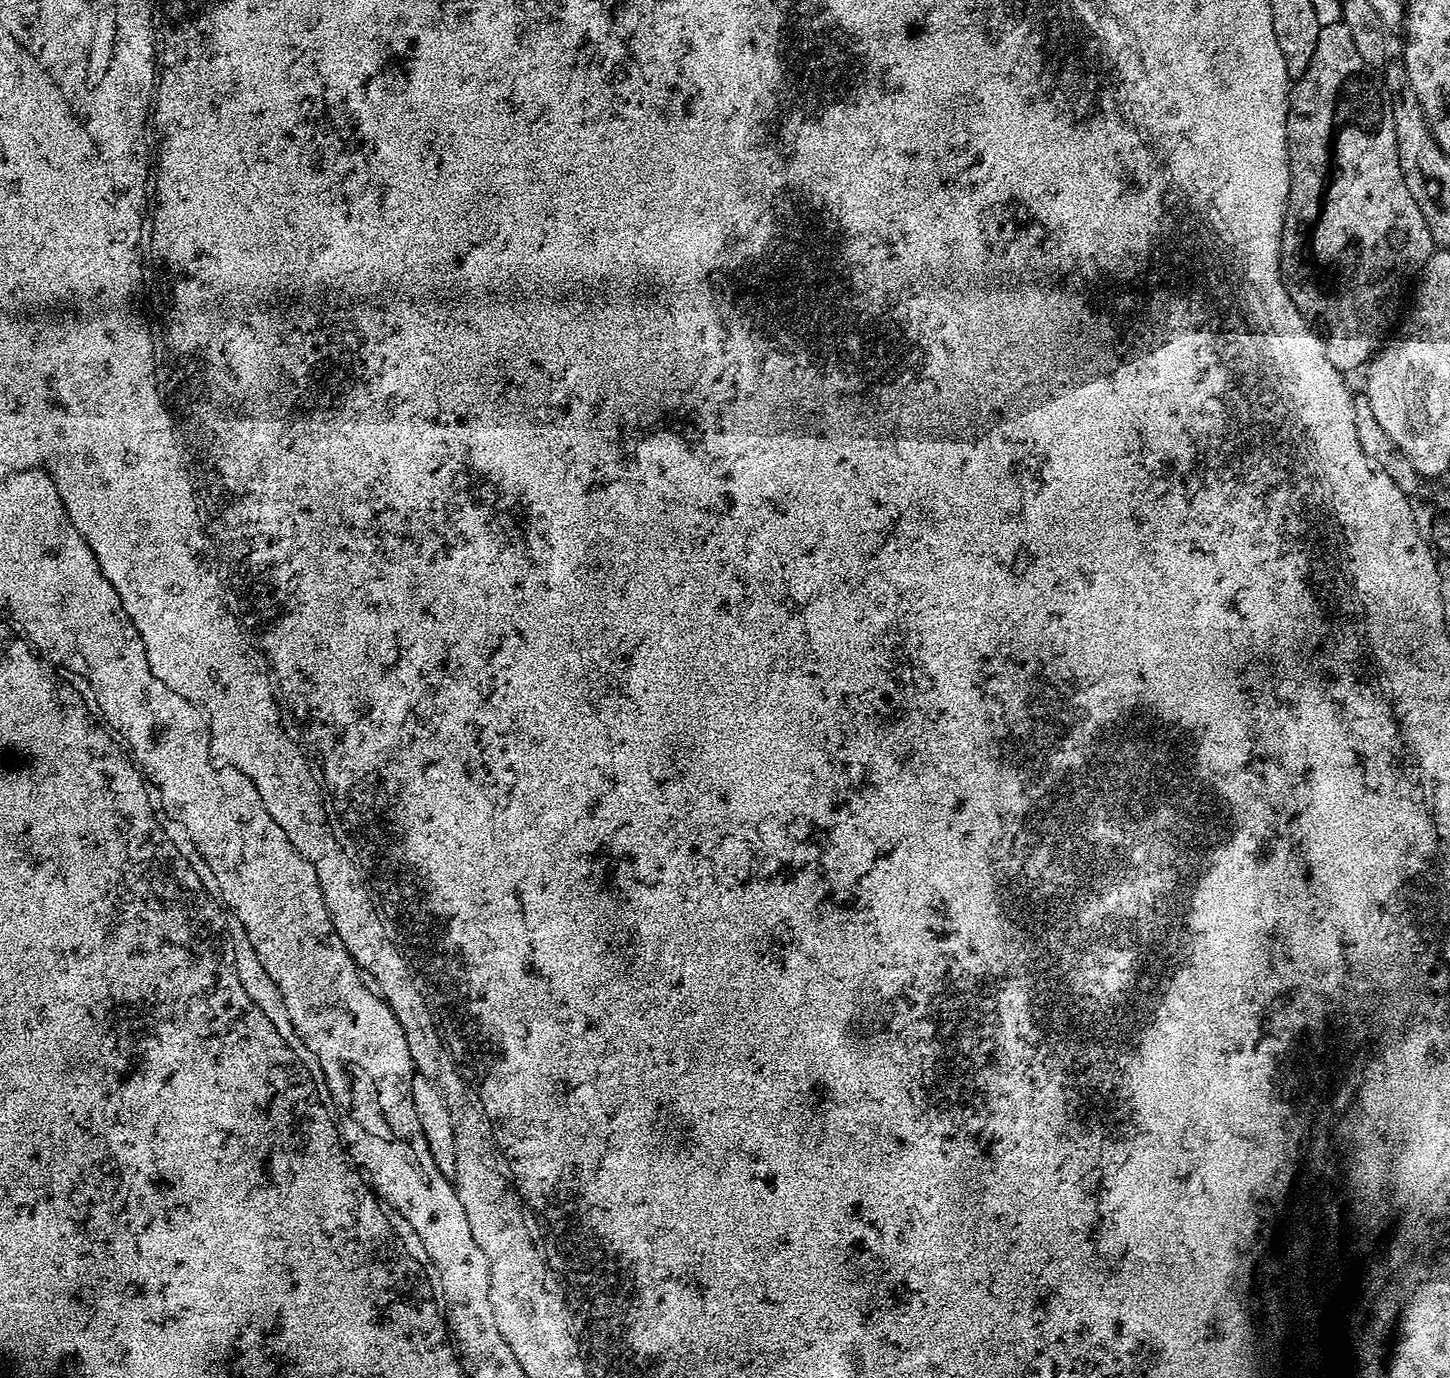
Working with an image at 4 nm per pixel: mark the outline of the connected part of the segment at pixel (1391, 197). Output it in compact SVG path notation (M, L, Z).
M1342 22L1321 27L1318 42L1314 46L1314 54L1310 58L1310 66L1306 66L1304 73L1291 85L1286 101L1284 122L1288 139L1290 190L1288 191L1288 201L1284 207L1284 221L1280 235L1278 276L1284 285L1286 298L1298 310L1300 319L1306 321L1312 327L1312 331L1320 335L1320 341L1323 342L1326 350L1326 358L1330 358L1330 363L1345 374L1351 374L1355 368L1363 369L1372 359L1397 319L1396 307L1400 304L1400 287L1403 286L1404 280L1410 279L1411 276L1413 279L1423 268L1425 262L1431 258L1434 251L1432 235L1426 226L1426 218L1422 218L1422 210L1418 210L1418 202L1414 202L1410 190L1406 190L1406 182L1402 178L1402 170L1398 166L1394 126L1386 107L1385 97L1382 95L1377 81L1375 84L1368 77L1368 72L1369 69L1358 55L1358 49L1354 47L1354 38L1350 38L1348 27Z

